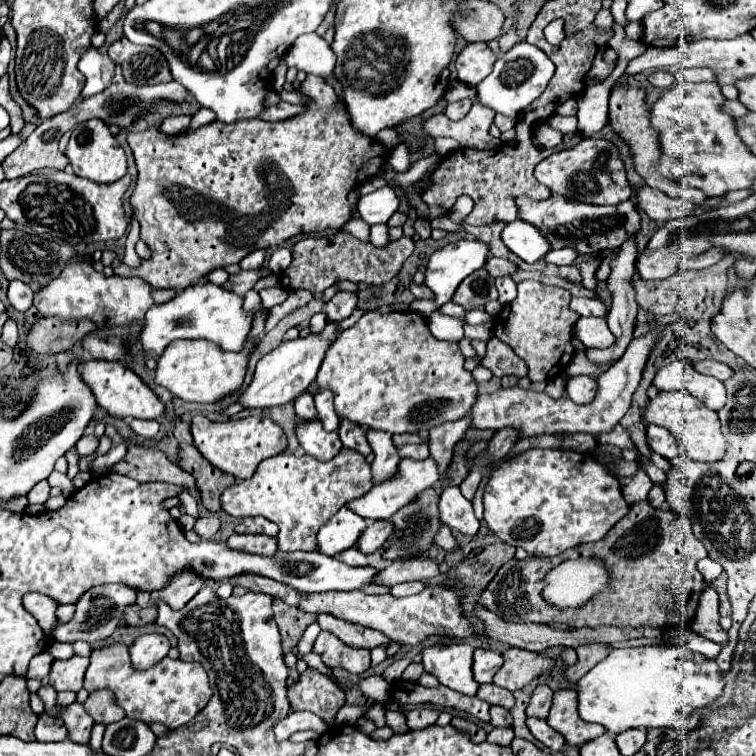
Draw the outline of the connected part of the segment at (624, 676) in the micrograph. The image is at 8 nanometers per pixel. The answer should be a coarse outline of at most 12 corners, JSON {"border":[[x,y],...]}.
{"border":[[683,647],[613,649],[579,679],[611,737],[683,729],[725,683]]}

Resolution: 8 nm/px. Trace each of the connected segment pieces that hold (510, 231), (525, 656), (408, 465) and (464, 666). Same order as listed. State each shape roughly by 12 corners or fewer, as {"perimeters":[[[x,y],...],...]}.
{"perimeters":[[[523,219],[507,223],[501,239],[517,257],[535,263],[549,239]],[[509,647],[493,683],[523,689],[551,671],[555,661],[543,653]],[[403,457],[391,479],[349,501],[365,519],[389,519],[439,479],[433,457]],[[435,643],[423,651],[425,671],[443,685],[475,695],[473,647]]]}

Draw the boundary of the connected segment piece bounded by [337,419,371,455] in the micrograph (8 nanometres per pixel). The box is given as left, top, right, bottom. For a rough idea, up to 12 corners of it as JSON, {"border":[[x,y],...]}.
{"border":[[341,419],[343,447],[369,455],[367,437],[359,425]]}

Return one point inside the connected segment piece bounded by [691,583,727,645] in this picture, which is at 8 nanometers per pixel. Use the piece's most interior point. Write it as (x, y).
(706, 622)

